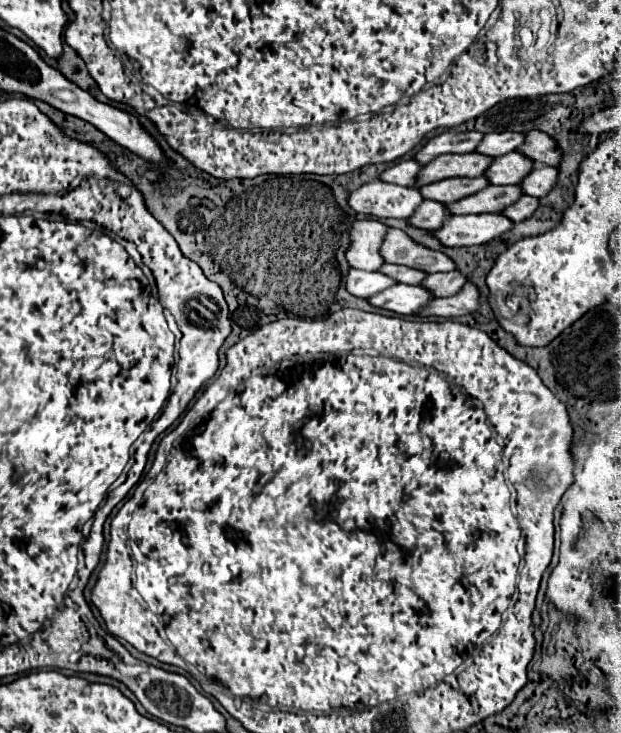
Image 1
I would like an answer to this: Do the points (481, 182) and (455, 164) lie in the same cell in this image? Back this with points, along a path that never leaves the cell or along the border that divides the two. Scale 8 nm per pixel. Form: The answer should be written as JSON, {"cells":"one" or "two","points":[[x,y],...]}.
{"cells":"two","points":[[419,190],[421,187],[424,187],[425,185],[436,183],[437,181],[442,181],[443,179],[457,177],[475,178],[484,176]]}

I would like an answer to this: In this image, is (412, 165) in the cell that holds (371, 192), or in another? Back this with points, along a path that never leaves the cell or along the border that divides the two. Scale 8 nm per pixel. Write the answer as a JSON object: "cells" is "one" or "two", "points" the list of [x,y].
{"cells":"two","points":[[378,180],[393,185],[412,187]]}

